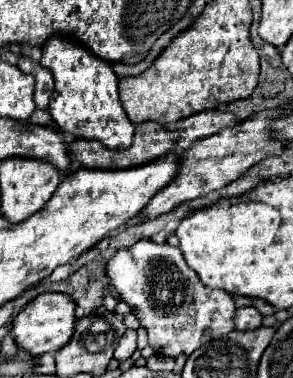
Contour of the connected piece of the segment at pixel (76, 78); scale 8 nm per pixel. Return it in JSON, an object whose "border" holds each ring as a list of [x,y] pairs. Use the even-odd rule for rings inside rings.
{"border":[[[53,34],[43,44],[41,64],[53,72],[55,88],[49,100],[49,114],[57,122],[63,132],[73,134],[75,138],[89,138],[99,140],[107,148],[129,148],[133,142],[135,124],[127,118],[119,92],[117,92],[117,74],[113,72],[111,64],[93,56],[89,48],[75,42],[69,36]]]}

